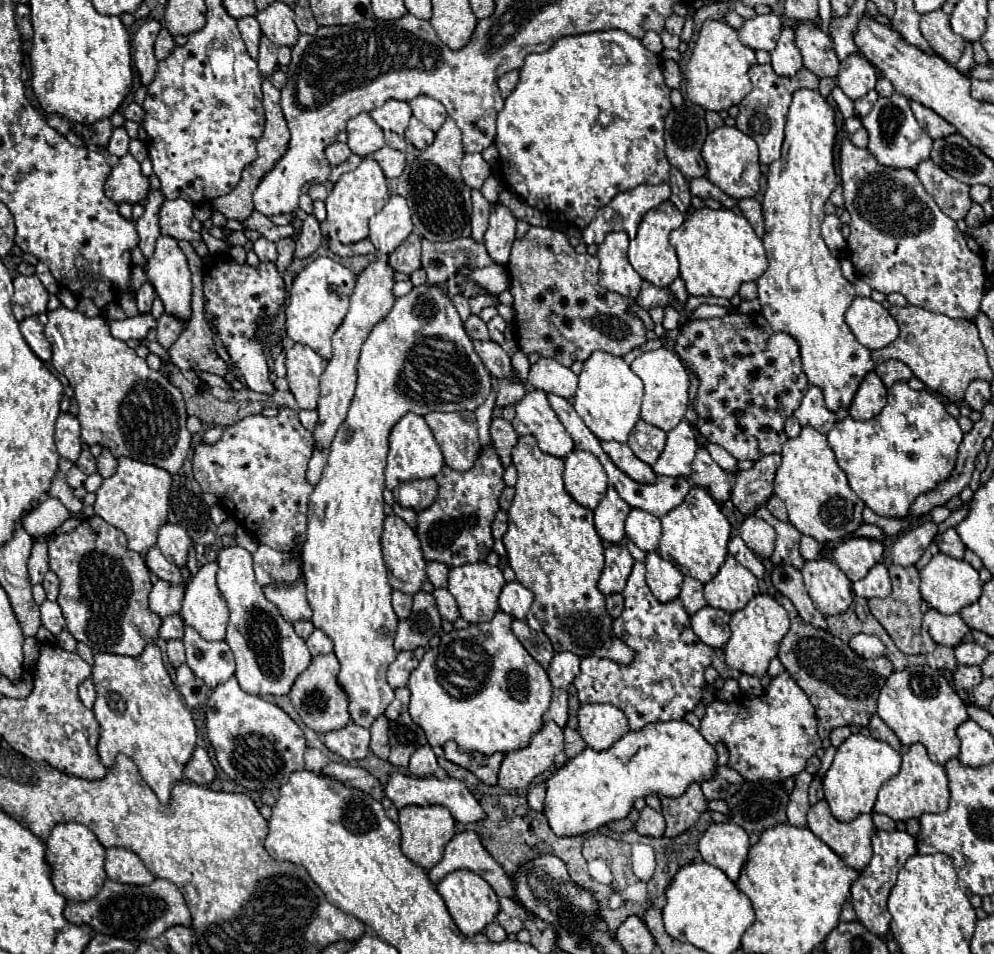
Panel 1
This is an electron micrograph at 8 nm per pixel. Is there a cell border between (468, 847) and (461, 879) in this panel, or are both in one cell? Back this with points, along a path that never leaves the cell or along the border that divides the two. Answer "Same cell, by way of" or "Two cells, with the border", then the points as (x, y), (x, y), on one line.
Two cells, with the border (436, 885), (448, 874), (456, 872), (456, 870), (471, 870), (486, 880), (499, 897)

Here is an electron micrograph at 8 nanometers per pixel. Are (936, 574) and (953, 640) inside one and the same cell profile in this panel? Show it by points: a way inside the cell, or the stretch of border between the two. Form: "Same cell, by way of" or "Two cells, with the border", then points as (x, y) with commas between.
Two cells, with the border (931, 607), (934, 610), (940, 612), (940, 614), (950, 615), (959, 613)

